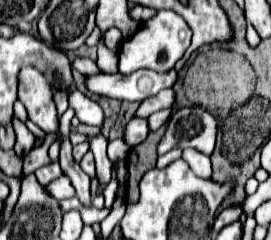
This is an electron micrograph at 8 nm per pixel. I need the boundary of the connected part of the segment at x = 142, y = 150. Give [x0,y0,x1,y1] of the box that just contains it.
[126,124,166,204]

